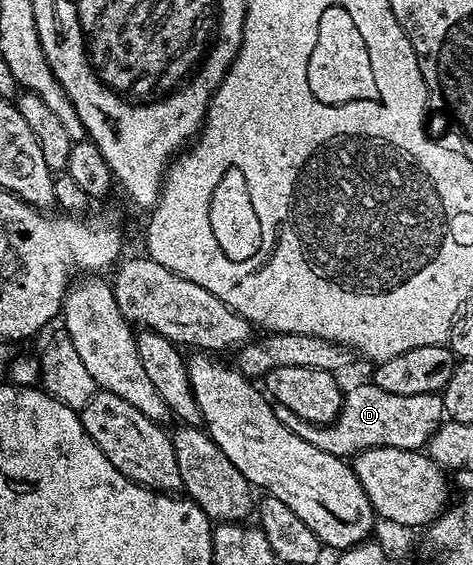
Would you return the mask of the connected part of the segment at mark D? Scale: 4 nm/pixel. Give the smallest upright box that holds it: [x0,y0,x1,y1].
[274,384,444,459]

